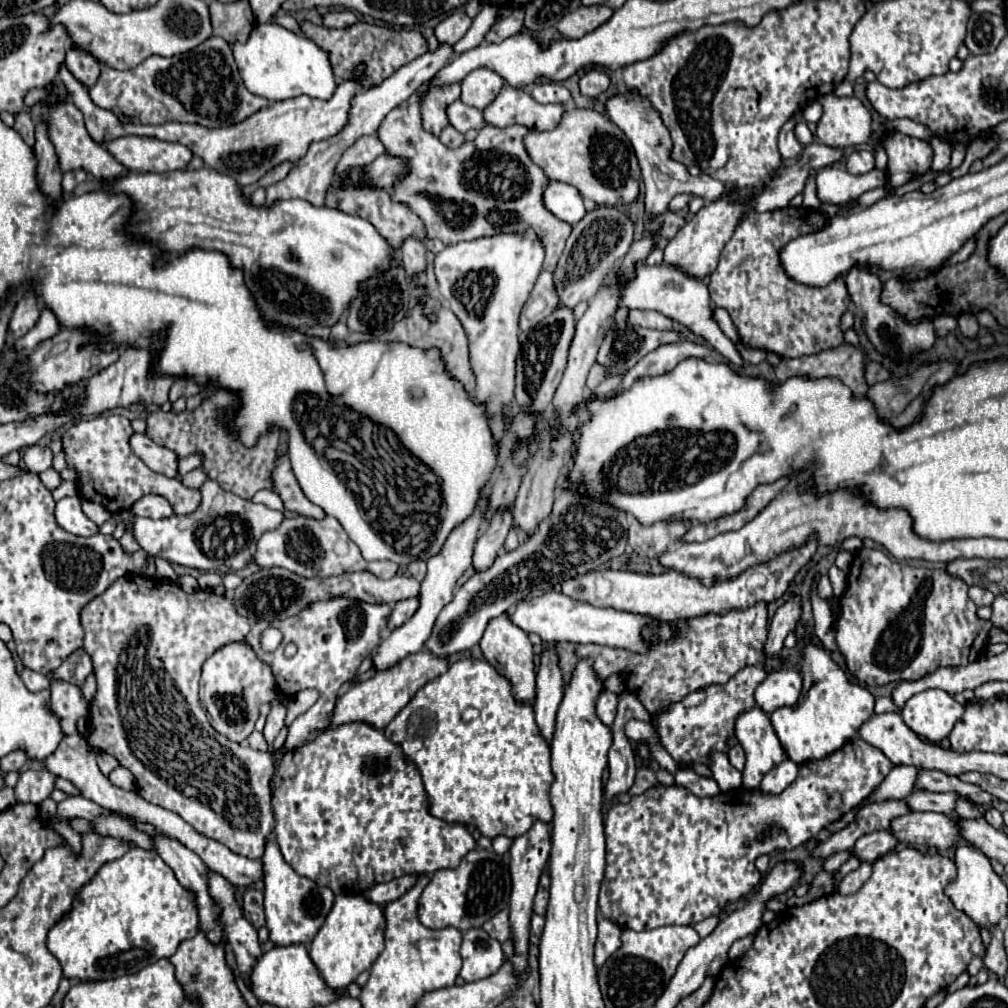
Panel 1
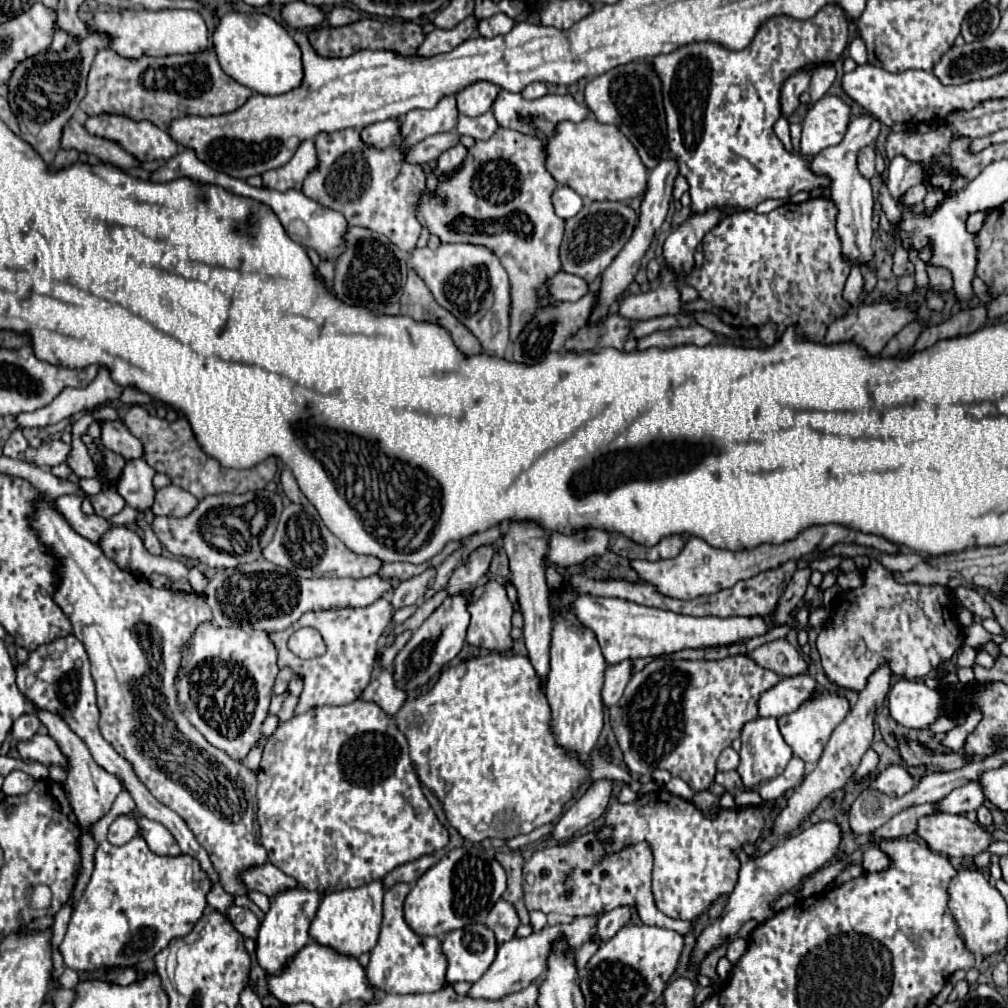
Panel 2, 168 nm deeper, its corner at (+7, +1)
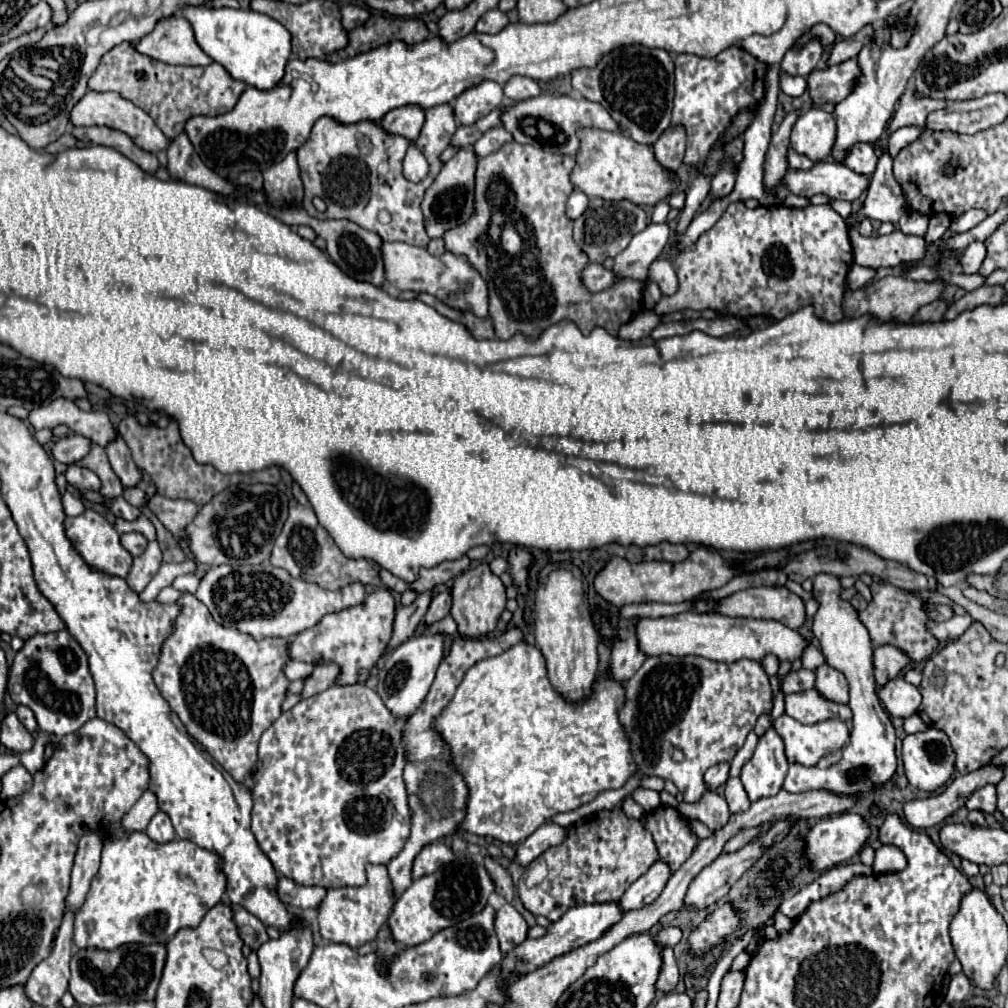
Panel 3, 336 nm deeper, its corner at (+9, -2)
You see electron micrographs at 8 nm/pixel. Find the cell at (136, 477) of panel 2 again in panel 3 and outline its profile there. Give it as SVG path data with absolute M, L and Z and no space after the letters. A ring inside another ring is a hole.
M116 431L116 439L112 439L112 441L106 445L106 455L108 455L108 459L110 459L110 465L112 465L114 473L116 473L122 481L126 481L124 487L126 487L126 485L138 485L138 483L140 483L142 475L136 473L138 467L134 465L128 447L124 447L124 439L120 437L118 431Z

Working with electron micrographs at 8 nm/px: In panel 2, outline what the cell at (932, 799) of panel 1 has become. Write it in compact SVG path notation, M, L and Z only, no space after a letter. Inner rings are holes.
M968 782L966 786L960 786L958 790L952 790L942 802L936 802L938 812L950 812L950 814L966 814L970 810L978 810L984 804L984 794L978 782Z

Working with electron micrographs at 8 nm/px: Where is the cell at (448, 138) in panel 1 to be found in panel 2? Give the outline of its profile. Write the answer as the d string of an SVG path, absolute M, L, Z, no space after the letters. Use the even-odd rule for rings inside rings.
M462 144L452 146L450 150L446 150L446 152L440 154L440 158L438 158L438 170L440 170L442 174L454 172L454 170L462 164L464 156L466 156L466 148L464 148Z

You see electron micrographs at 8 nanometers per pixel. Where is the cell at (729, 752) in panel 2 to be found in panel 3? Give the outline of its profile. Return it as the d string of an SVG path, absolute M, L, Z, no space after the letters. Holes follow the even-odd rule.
M718 763L718 765L710 767L710 769L704 773L704 781L706 781L708 789L714 791L716 787L724 785L726 779L728 779L728 771L730 771L730 763Z

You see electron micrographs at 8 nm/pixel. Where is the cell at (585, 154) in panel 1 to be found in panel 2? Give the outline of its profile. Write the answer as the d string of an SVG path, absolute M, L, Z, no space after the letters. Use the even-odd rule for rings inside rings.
M594 118L582 122L560 122L554 136L544 144L546 170L558 184L574 188L582 198L590 200L630 200L646 190L648 170L642 164L630 140L610 124L598 124Z

